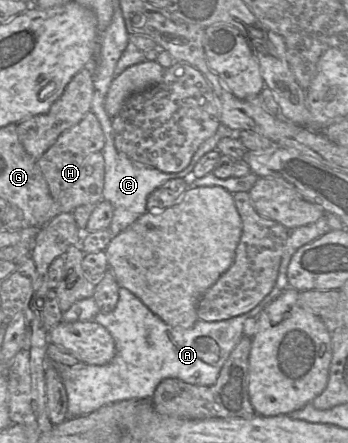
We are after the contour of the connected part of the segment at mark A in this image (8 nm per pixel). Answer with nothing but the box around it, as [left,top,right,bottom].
[58,216,330,418]

